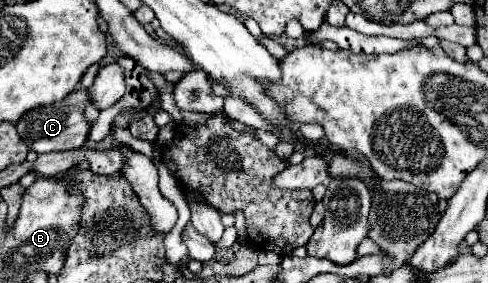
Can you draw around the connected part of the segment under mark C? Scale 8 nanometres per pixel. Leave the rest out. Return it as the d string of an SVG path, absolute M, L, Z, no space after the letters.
M78 88L70 92L60 102L54 102L50 106L38 106L26 112L18 122L16 130L26 142L26 146L38 154L46 152L64 152L64 150L76 150L82 148L82 144L88 138L90 122L84 118L84 108L90 104L90 92L88 88Z

